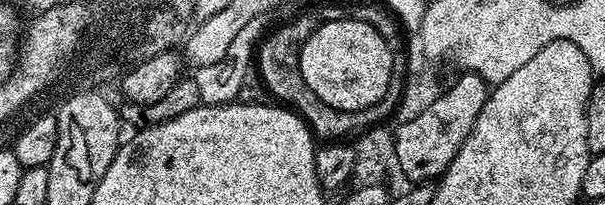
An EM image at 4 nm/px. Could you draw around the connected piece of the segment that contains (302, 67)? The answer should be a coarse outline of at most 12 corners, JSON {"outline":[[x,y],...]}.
{"outline":[[322,23],[298,71],[324,104],[363,110],[388,90],[394,52],[372,24]]}

